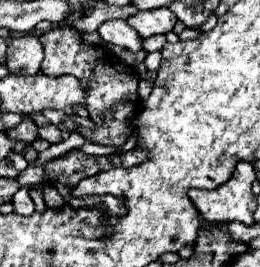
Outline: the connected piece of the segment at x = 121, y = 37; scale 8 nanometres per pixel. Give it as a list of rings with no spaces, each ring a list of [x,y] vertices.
[[[111,20],[111,22],[105,22],[99,26],[97,30],[101,34],[101,38],[109,44],[115,44],[115,46],[121,46],[125,50],[131,50],[131,52],[141,52],[143,50],[143,38],[127,26],[125,20]]]

